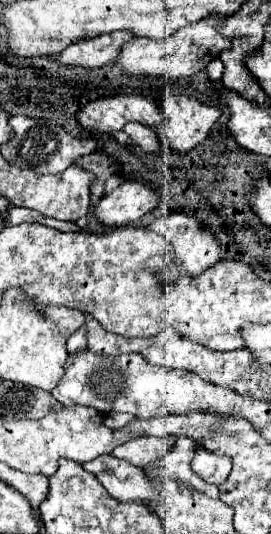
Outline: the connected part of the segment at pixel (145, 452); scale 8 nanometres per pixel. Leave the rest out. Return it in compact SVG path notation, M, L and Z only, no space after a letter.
M145 436L145 438L129 440L127 444L119 444L119 448L115 448L111 454L143 468L147 462L155 462L163 458L163 452L167 452L173 444L175 444L175 436L171 438L147 438Z

